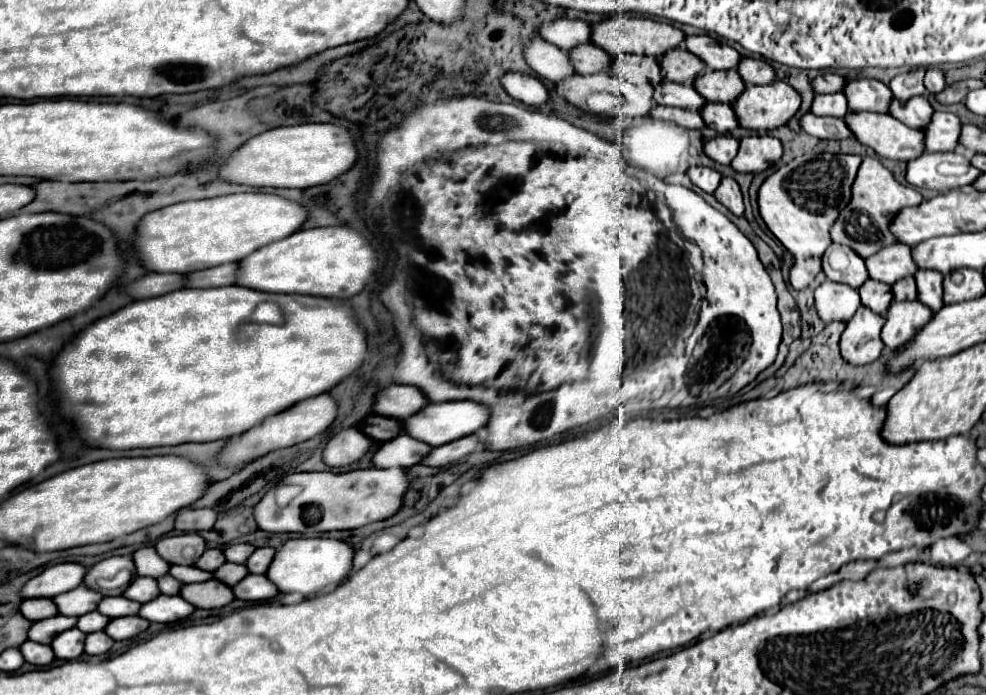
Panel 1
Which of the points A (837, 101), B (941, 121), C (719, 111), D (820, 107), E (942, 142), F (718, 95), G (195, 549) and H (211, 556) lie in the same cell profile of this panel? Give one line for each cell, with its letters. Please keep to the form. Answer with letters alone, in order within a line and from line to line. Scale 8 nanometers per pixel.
A D
B E
C
F
G
H

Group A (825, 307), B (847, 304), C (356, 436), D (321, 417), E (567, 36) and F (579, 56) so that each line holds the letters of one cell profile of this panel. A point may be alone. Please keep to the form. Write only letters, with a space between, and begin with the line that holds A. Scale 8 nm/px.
A B
C
D
E
F

